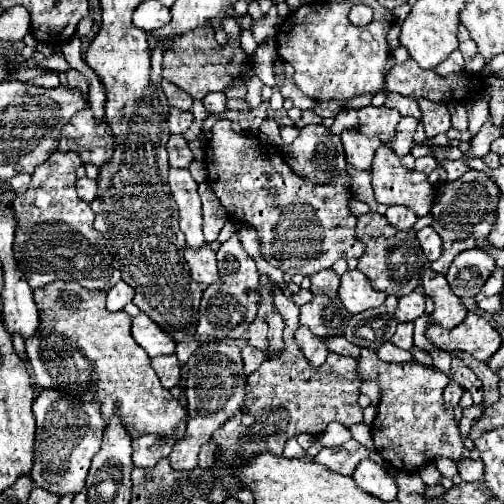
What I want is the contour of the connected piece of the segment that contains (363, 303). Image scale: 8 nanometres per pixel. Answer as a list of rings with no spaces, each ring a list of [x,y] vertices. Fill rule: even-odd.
[[[355,269],[355,271],[345,271],[341,275],[339,299],[345,305],[345,309],[351,315],[355,315],[355,313],[379,307],[387,299],[387,293],[373,289],[371,281],[361,271]]]

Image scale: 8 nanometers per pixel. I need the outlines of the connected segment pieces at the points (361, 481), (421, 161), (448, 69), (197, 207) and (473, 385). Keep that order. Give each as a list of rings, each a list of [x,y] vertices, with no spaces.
[[[363,459],[357,465],[353,479],[359,487],[363,487],[365,491],[371,491],[369,495],[375,495],[377,499],[391,501],[397,497],[397,485],[391,479],[391,475],[371,459]]]
[[[419,157],[415,161],[415,169],[421,171],[421,173],[425,173],[425,175],[429,175],[431,171],[437,169],[437,159],[435,157]]]
[[[453,51],[441,65],[435,67],[439,75],[449,75],[449,73],[461,73],[463,71],[463,55],[461,51]]]
[[[169,169],[169,187],[171,195],[179,207],[179,225],[185,233],[187,247],[203,247],[203,213],[201,199],[197,195],[197,183],[191,177],[189,169]]]
[[[453,359],[453,379],[467,391],[477,391],[479,387],[479,379],[469,369],[465,369],[465,365],[459,359]]]

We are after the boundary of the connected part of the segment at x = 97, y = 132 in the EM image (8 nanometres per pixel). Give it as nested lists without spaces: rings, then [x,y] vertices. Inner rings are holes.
[[[81,111],[61,129],[61,151],[77,151],[85,165],[103,167],[115,149],[115,137],[109,131],[101,131],[93,119],[93,113]]]

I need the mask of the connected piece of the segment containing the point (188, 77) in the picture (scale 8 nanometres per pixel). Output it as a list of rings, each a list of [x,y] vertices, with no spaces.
[[[231,19],[223,31],[227,33],[225,45],[217,43],[211,27],[197,27],[191,35],[183,35],[183,39],[175,43],[175,51],[163,53],[163,79],[181,87],[183,91],[189,91],[189,95],[195,99],[203,99],[211,91],[223,91],[231,85],[247,81],[247,73],[253,69],[253,65],[251,57],[239,45],[239,23]]]

